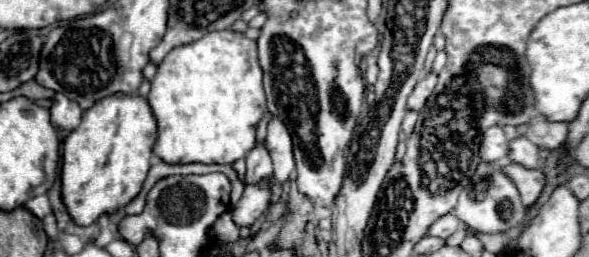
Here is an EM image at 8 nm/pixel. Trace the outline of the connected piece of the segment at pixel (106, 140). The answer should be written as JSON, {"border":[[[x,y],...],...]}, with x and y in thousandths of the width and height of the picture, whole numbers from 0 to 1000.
{"border":[[[187,370],[146,424],[139,479],[112,533],[105,595],[105,782],[115,837],[132,875],[156,875],[170,837],[187,837],[211,813],[241,735],[241,712],[255,658],[258,564],[265,556],[265,463],[248,385],[231,370]]]}

